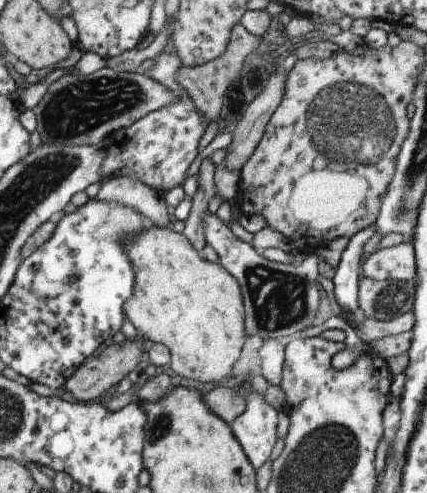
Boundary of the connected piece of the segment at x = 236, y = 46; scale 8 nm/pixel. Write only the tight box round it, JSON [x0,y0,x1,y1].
[178,24,264,125]

